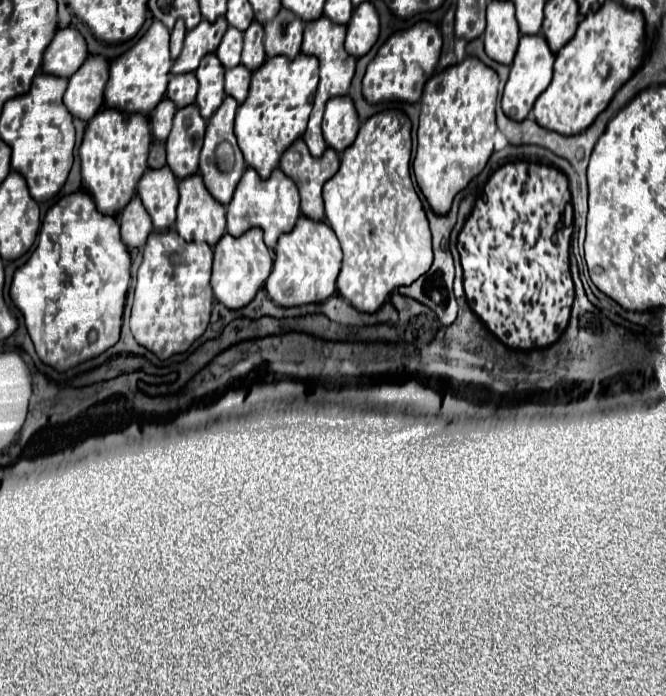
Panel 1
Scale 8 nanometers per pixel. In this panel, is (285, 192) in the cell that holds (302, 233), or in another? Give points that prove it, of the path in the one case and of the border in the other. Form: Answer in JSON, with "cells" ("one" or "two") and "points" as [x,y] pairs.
{"cells":"two","points":[[272,251],[276,248],[280,235],[292,231],[292,229],[296,226],[297,220],[301,216]]}

